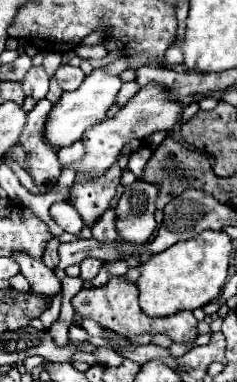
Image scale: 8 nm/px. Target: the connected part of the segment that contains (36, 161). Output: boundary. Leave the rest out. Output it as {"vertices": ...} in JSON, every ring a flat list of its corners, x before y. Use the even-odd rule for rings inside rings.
{"vertices":[[40,99,28,113,28,123,20,135,20,145,28,155,28,173,40,187,48,187,60,177,60,161,56,157,56,151,44,139,44,127,50,109,52,103,48,99]]}

